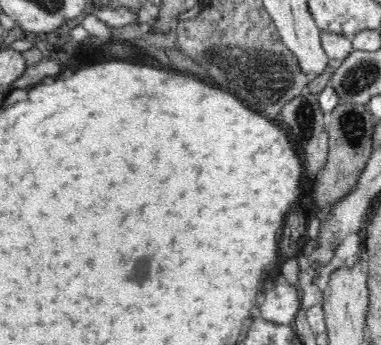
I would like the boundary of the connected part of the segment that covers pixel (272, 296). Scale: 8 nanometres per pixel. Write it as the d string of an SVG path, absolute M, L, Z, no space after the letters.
M284 279L273 281L269 291L261 294L263 320L278 325L293 325L299 311L300 300L294 285Z

